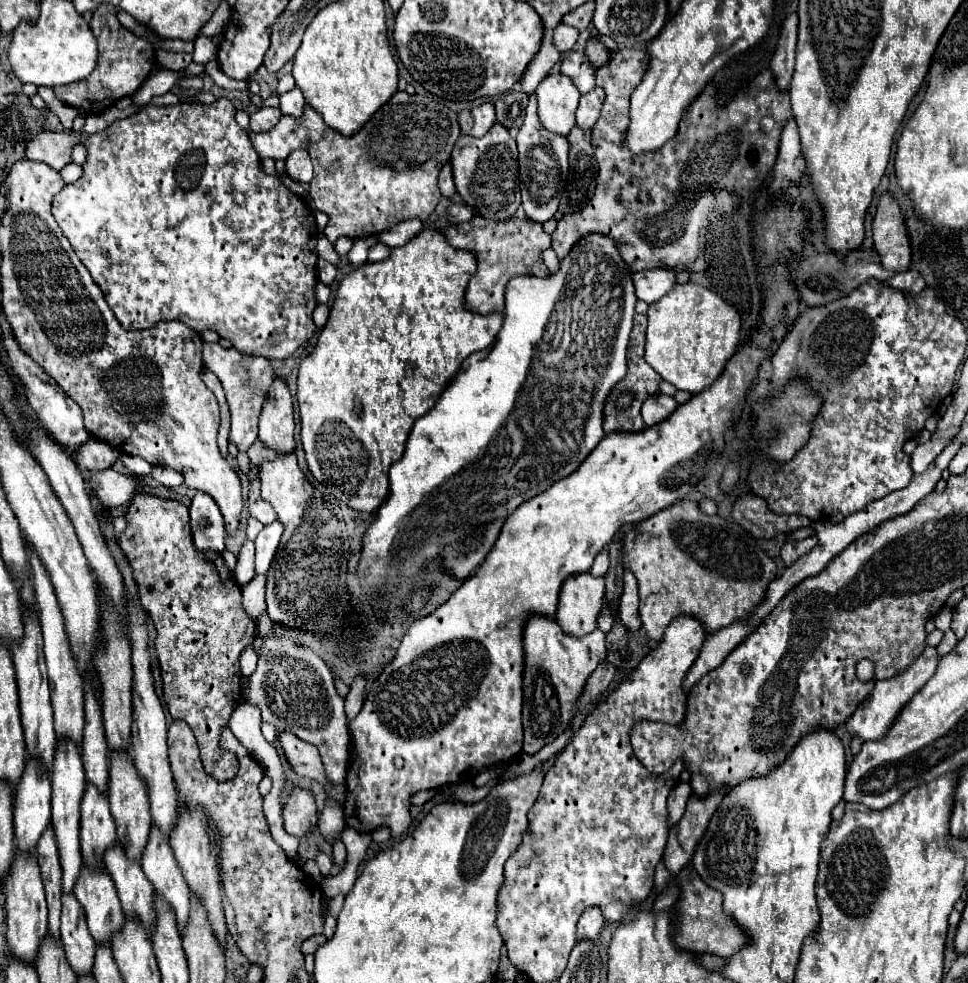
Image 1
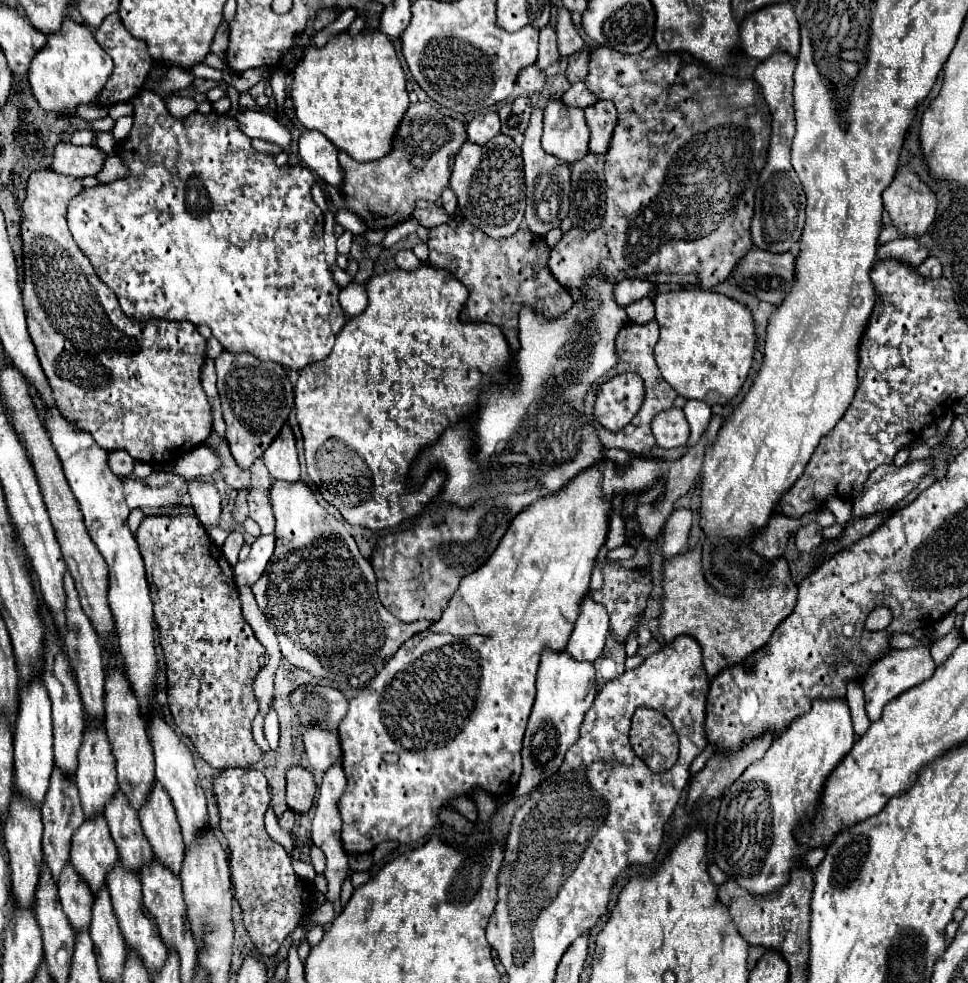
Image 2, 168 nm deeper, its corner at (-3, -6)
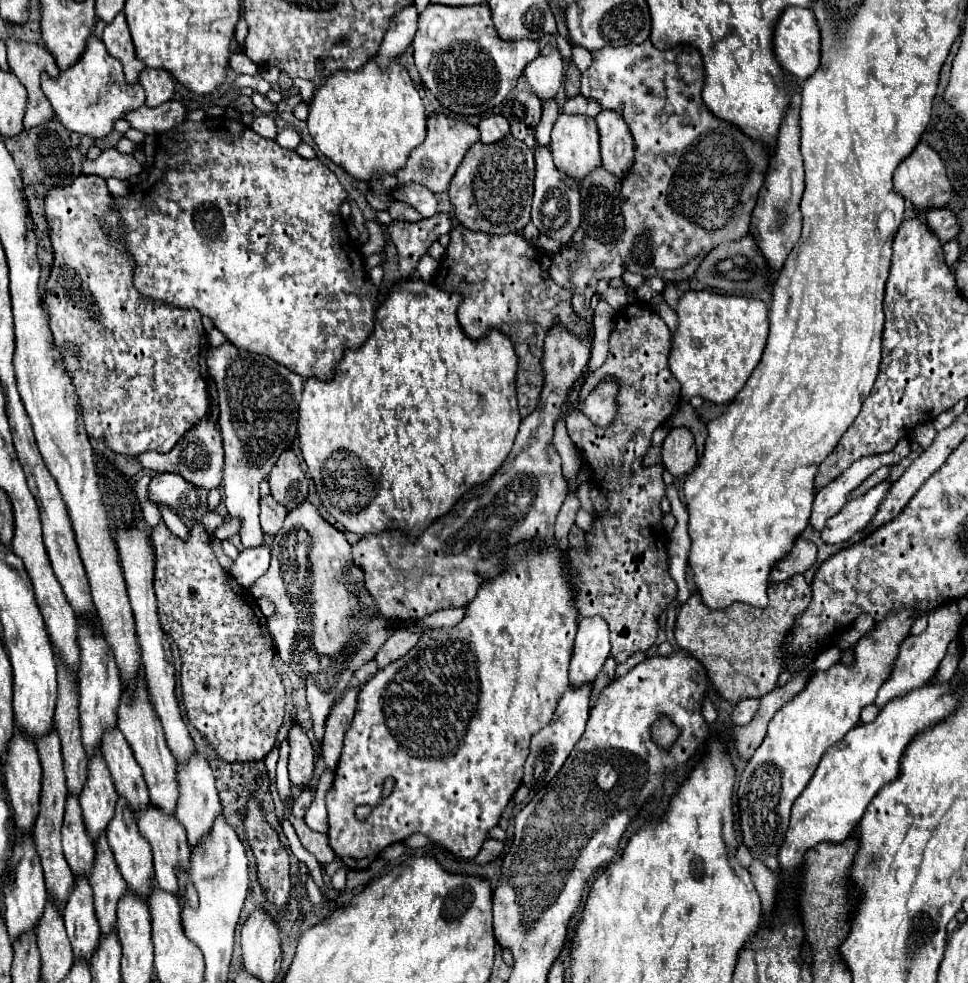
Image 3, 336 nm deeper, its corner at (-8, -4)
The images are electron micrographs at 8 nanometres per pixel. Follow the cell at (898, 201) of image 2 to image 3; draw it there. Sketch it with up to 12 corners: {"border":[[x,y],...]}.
{"border":[[918,143],[894,173],[916,207],[944,207],[952,183],[944,161]]}

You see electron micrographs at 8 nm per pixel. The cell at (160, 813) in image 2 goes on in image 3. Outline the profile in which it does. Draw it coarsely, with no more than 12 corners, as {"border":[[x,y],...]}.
{"border":[[122,681],[118,729],[144,771],[150,801],[176,811],[176,759],[148,683]]}

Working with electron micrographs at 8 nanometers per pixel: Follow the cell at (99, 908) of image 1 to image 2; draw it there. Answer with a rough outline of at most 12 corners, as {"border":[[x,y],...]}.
{"border":[[105,817],[85,821],[71,865],[93,895],[107,885],[117,849]]}

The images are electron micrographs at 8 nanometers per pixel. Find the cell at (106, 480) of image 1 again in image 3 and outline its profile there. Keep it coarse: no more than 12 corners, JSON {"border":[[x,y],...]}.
{"border":[[154,475],[152,501],[180,517],[200,521],[208,491],[182,475]]}

